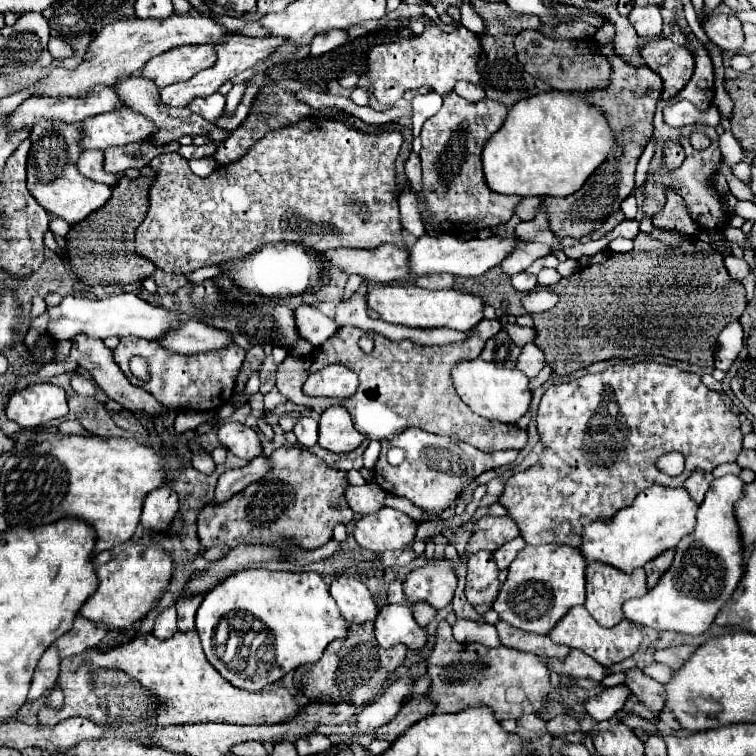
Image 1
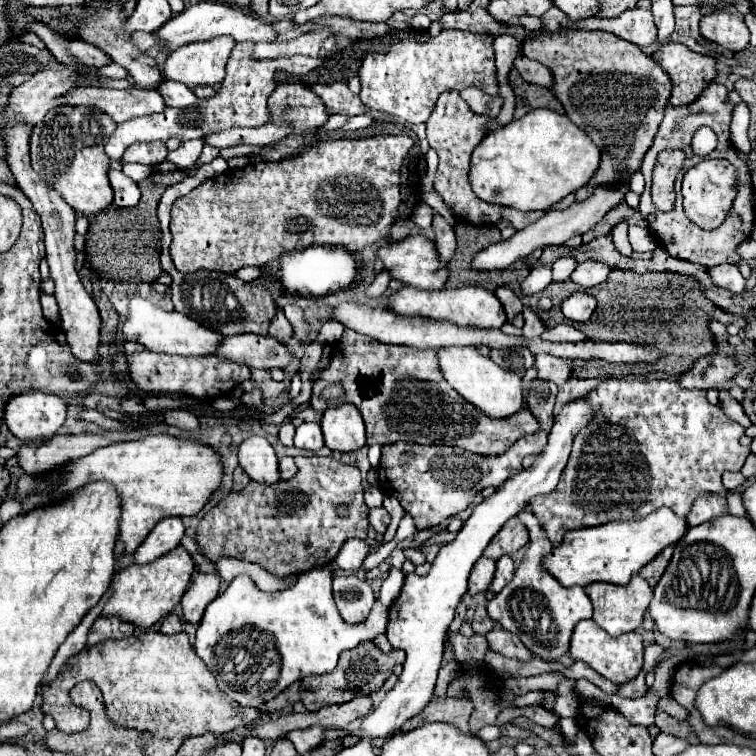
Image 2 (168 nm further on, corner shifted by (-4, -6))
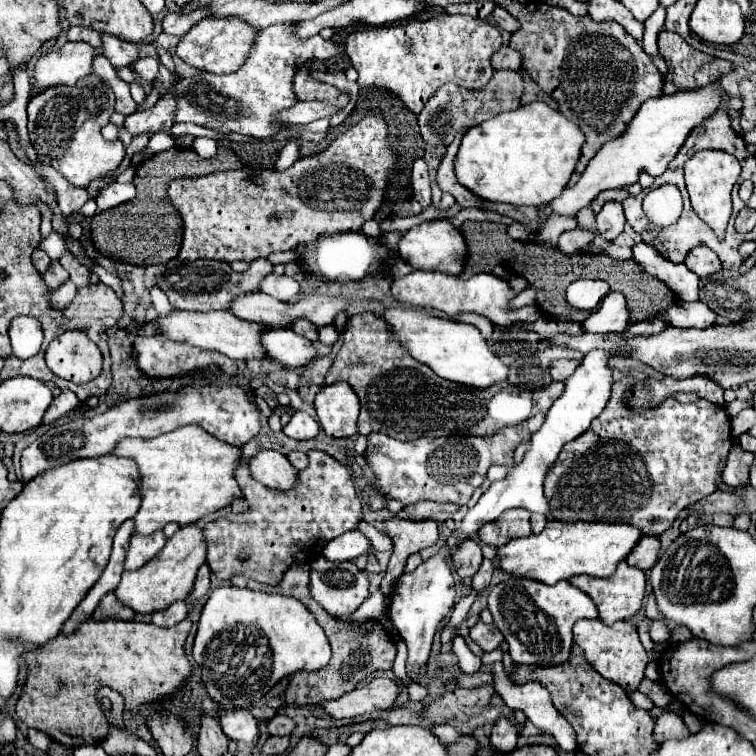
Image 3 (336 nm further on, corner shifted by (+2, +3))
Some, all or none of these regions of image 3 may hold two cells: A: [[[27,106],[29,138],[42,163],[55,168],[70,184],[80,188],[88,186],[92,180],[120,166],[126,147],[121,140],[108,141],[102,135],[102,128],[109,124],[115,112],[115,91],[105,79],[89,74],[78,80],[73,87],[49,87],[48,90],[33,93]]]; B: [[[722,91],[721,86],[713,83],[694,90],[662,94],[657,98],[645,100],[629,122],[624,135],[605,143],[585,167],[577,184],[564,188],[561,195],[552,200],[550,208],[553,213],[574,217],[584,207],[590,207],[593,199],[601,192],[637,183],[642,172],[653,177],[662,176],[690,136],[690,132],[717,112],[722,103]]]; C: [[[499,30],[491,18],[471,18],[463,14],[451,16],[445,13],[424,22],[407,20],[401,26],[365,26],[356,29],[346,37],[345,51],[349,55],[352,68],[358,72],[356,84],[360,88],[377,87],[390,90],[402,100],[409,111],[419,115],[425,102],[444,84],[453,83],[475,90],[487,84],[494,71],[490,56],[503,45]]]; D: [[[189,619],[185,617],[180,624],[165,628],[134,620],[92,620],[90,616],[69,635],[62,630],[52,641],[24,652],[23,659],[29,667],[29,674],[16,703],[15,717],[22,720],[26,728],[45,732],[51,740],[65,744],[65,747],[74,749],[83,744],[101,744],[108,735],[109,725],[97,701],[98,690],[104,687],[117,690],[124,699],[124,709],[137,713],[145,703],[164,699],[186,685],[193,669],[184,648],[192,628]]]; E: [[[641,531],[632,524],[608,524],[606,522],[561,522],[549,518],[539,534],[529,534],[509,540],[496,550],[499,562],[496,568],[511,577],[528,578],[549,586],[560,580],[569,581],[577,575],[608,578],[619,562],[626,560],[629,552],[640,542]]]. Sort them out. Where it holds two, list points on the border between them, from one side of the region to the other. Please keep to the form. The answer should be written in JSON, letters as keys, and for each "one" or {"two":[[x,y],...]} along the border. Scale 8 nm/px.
{"A":"one","B":"one","C":"one","D":"one","E":"one"}

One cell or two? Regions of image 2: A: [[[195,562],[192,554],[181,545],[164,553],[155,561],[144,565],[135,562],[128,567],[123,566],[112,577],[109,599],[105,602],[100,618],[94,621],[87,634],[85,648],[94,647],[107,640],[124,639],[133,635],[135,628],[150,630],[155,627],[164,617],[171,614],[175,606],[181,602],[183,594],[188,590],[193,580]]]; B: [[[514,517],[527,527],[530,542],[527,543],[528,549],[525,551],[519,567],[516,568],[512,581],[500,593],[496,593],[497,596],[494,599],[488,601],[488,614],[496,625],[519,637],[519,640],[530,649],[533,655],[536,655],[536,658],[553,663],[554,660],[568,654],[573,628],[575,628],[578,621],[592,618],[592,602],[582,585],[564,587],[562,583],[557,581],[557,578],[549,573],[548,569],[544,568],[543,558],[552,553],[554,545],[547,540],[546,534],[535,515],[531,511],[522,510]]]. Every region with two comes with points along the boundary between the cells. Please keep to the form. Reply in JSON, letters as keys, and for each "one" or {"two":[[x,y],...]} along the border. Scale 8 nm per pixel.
{"A":{"two":[[100,617],[117,616],[126,622],[130,622],[135,627]]},"B":"one"}

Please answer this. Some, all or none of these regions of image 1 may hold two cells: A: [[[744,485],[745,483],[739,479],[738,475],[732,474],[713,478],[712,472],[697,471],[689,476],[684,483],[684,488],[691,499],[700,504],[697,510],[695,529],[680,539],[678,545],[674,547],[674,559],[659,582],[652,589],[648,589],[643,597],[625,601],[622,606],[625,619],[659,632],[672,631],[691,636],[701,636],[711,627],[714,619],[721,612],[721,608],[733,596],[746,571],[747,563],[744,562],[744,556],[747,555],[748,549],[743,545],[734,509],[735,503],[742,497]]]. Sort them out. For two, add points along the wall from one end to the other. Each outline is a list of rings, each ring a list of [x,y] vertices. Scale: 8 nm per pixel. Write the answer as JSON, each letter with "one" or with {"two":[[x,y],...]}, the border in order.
{"A":{"two":[[714,478],[710,482],[708,490],[704,494],[704,499],[700,504]]}}

